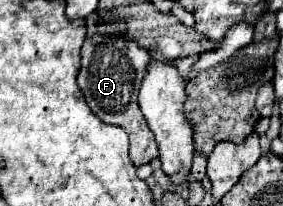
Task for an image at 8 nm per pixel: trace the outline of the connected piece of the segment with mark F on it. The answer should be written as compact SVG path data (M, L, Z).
M93 35L85 39L85 45L81 49L81 71L77 77L77 83L85 93L85 101L91 107L91 111L103 123L119 125L125 129L125 133L129 135L129 153L137 167L151 163L159 155L155 137L147 127L147 121L139 111L137 103L141 79L145 77L147 67L149 67L149 53L143 47L139 47L135 41L123 37Z

